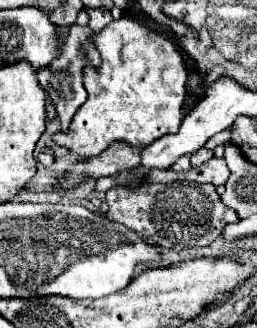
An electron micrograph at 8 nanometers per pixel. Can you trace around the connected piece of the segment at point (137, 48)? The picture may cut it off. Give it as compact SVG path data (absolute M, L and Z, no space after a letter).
M130 18L112 20L102 32L94 34L92 40L102 56L102 66L98 70L88 66L84 70L84 88L88 92L88 100L74 114L72 126L68 126L66 132L58 130L52 136L52 142L68 148L78 156L98 156L114 142L124 142L130 146L148 146L166 134L176 134L184 118L182 104L186 98L188 72L174 42Z

